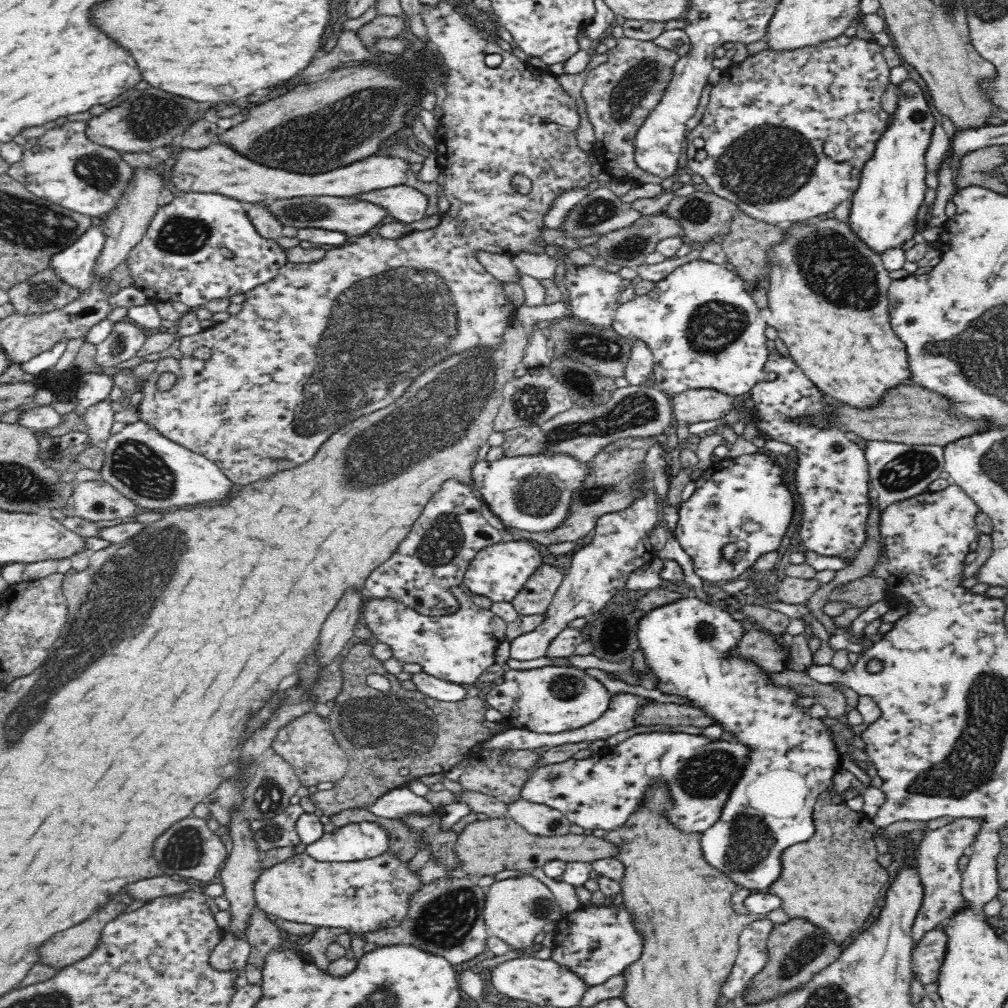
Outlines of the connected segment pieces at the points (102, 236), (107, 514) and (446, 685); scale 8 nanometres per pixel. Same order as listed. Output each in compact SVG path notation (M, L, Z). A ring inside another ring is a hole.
M90 225L77 242L53 256L50 266L58 271L58 277L62 277L64 283L77 286L82 292L94 280L92 274L95 259L104 249L106 240L106 233L101 225Z
M94 480L76 484L72 499L75 516L92 522L120 520L139 512L134 501L105 481Z
M423 670L421 673L414 673L411 681L418 691L438 701L456 703L466 700L468 696L467 686L430 676Z

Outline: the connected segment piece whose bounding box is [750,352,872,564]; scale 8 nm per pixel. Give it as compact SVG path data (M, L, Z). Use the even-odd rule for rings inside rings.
M778 352L770 354L765 364L765 370L772 376L766 381L757 382L750 391L750 398L754 407L750 420L758 426L759 435L764 439L786 442L796 449L798 454L798 467L796 468L796 492L802 502L802 527L799 534L805 548L823 557L840 557L848 564L855 559L859 550L867 539L868 517L871 513L870 498L868 498L868 461L864 458L864 448L852 442L846 432L838 428L818 428L806 426L802 422L794 422L794 418L810 418L814 414L834 414L834 401L825 392L822 392L814 382L804 376L801 368L794 364L795 360L789 356L780 356Z

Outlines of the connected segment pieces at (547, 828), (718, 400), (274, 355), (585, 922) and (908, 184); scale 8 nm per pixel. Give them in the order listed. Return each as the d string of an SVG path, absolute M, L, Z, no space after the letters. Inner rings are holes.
M520 799L507 803L507 817L538 837L562 837L570 834L572 823L565 814L547 804L536 804Z
M690 389L673 396L673 401L674 420L686 424L722 420L735 408L734 397L714 389Z
M447 2L420 4L422 18L428 28L429 40L437 45L447 68L447 77L444 79L447 93L443 101L443 114L434 134L435 157L444 176L442 191L450 202L450 209L442 216L440 224L436 228L418 230L396 239L386 239L371 232L359 237L358 241L350 246L326 248L324 258L320 258L318 262L289 262L279 270L274 280L254 287L246 293L246 300L242 302L240 312L230 315L225 322L215 323L212 328L202 330L201 333L181 338L179 350L182 358L168 356L159 360L142 386L143 399L137 406L142 424L158 431L162 437L206 457L216 466L221 467L221 471L232 483L250 484L268 474L280 474L282 470L308 462L310 458L314 458L314 454L318 452L318 448L322 448L328 437L348 424L348 420L356 420L364 414L394 404L406 392L406 388L412 384L414 378L418 378L428 368L432 368L434 364L442 362L447 357L469 353L471 350L500 350L502 346L506 346L505 332L516 319L517 307L506 297L503 284L486 271L486 267L481 262L478 262L478 256L480 253L503 254L510 257L518 253L545 254L546 248L542 248L538 240L542 240L542 230L548 229L546 217L557 205L557 198L574 189L586 189L588 184L596 180L590 174L592 162L588 160L584 150L578 148L576 141L576 130L580 128L580 114L578 114L576 100L562 88L558 77L548 69L543 70L530 65L530 60L520 53L503 50L497 43L479 37L474 26L465 20L465 16L455 12L454 6L450 6ZM488 54L500 54L503 61L497 67L490 67L484 63L484 58ZM516 174L522 174L531 180L532 189L528 194L520 194L512 187L512 178ZM199 349L210 350L210 356L202 359L195 356L195 351ZM163 372L173 372L177 376L173 387L167 391L160 391L156 387Z
M624 903L618 907L613 904L580 905L578 910L563 915L557 924L553 932L550 958L562 966L566 964L570 971L580 974L590 987L606 982L606 979L616 974L622 974L630 964L634 964L640 958L644 950L642 934L634 926L638 924L637 915Z
M906 79L898 86L901 94L893 120L877 149L861 172L859 187L851 196L852 212L846 220L856 238L871 252L902 251L907 240L918 237L918 209L926 194L927 166L925 154L929 147L932 128L936 121L916 81Z

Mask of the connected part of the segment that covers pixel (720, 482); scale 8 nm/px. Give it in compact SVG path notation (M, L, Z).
M751 453L749 455L740 455L735 458L725 458L721 461L714 462L708 470L704 470L703 473L698 477L698 480L695 481L696 489L686 500L686 502L681 502L678 506L679 520L675 530L675 536L681 548L683 549L688 556L693 560L693 569L695 574L699 576L704 582L709 582L713 584L721 584L728 581L736 579L737 576L740 576L745 570L751 568L753 564L766 552L770 550L777 550L780 546L780 542L792 522L792 517L794 514L794 498L792 493L788 488L783 484L782 478L782 462L774 461L768 455L764 453Z

